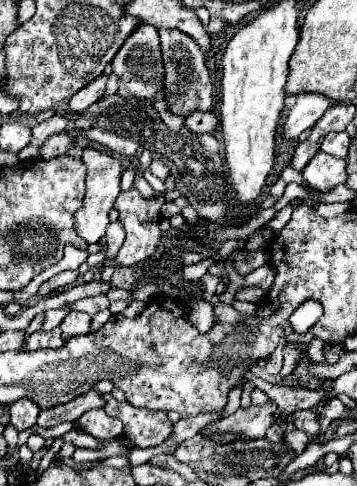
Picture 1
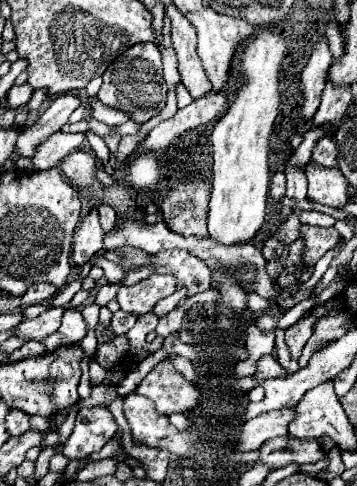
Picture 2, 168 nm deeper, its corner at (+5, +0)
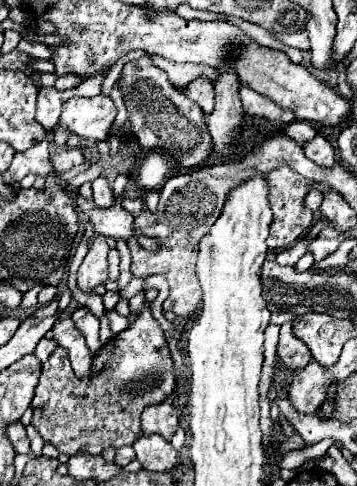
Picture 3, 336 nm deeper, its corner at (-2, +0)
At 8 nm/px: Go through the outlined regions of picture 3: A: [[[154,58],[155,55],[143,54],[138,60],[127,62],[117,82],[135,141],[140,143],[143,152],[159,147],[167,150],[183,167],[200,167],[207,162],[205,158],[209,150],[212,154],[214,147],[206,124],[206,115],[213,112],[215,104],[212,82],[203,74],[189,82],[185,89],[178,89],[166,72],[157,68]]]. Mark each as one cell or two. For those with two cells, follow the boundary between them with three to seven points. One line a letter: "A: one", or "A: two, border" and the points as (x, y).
A: two, border (183, 90), (195, 102), (205, 115)

